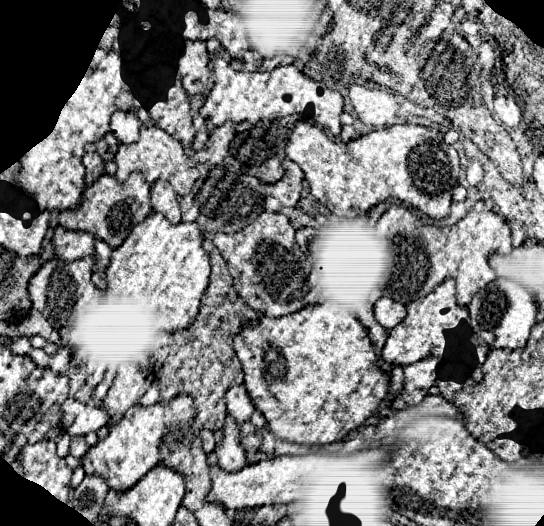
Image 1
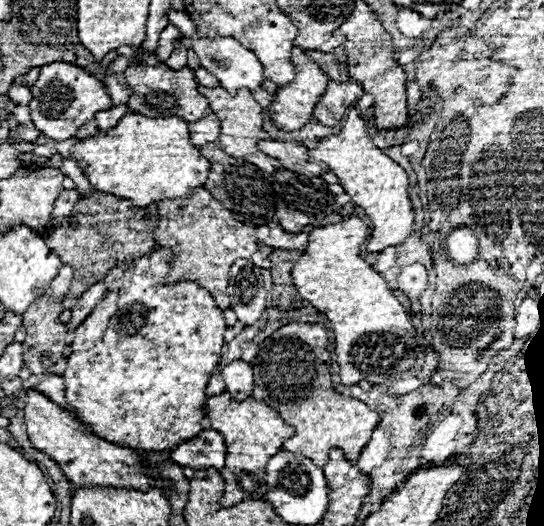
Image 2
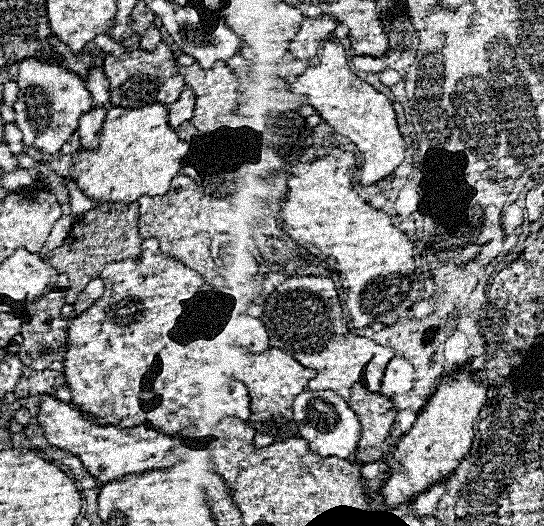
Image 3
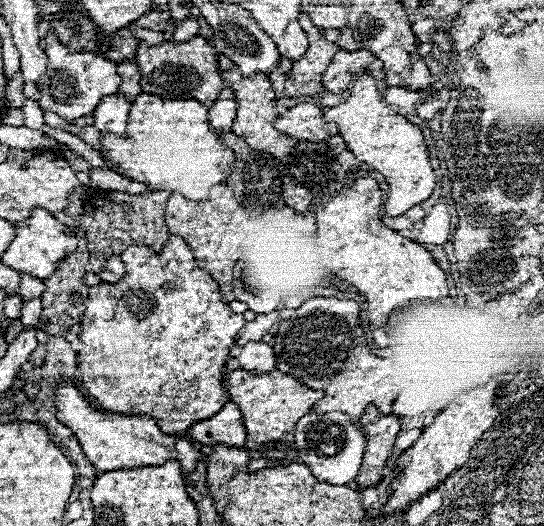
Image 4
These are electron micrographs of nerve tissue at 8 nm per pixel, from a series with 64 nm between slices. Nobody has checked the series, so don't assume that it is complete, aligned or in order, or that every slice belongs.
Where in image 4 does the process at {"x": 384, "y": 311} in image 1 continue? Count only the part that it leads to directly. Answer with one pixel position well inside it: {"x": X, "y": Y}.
{"x": 257, "y": 357}

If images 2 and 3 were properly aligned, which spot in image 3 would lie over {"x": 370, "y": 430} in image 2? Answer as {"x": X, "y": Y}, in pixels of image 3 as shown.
{"x": 383, "y": 365}

